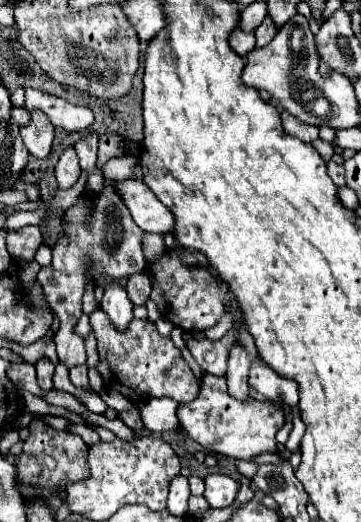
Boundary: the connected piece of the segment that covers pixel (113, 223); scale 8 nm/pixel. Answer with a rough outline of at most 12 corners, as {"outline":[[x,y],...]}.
{"outline":[[111,182],[91,216],[65,212],[65,238],[39,270],[59,362],[87,362],[81,316],[85,262],[93,276],[145,272],[143,230]]}

